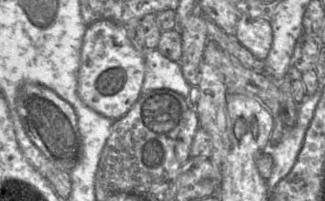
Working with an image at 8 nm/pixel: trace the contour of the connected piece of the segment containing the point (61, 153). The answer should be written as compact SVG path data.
M25 82L16 95L16 110L26 134L34 145L50 162L70 173L82 158L82 140L74 108L52 89Z

